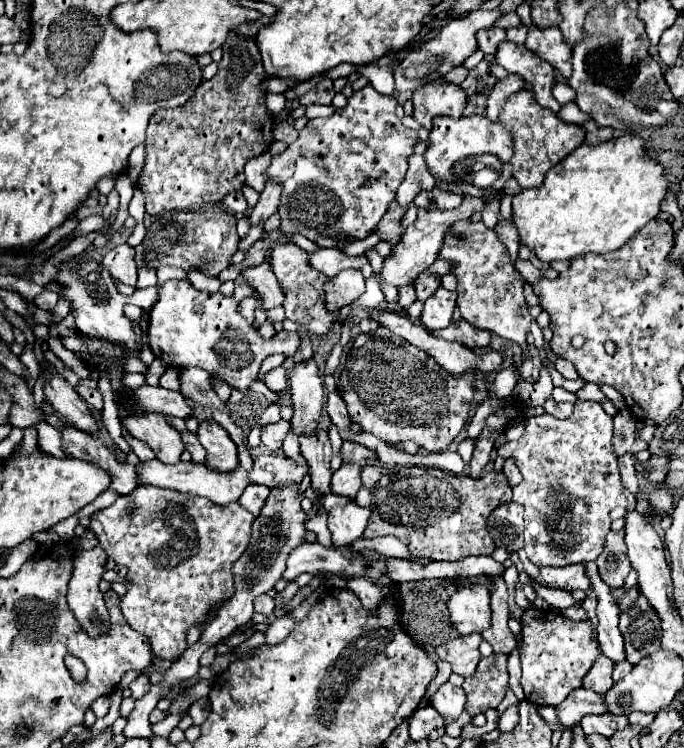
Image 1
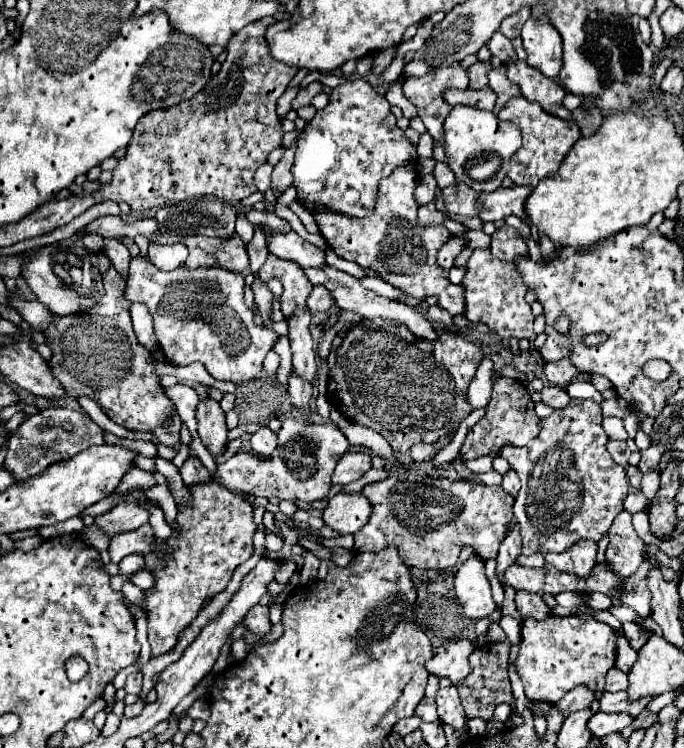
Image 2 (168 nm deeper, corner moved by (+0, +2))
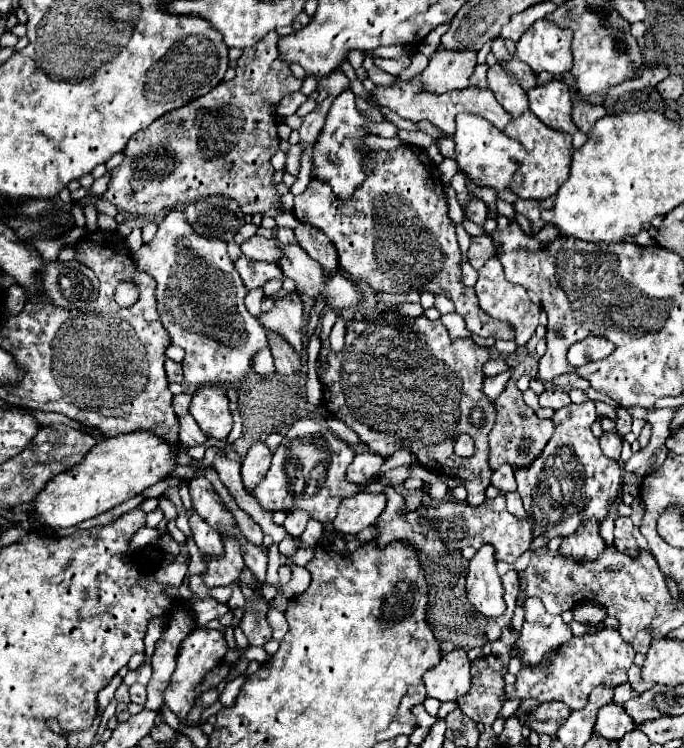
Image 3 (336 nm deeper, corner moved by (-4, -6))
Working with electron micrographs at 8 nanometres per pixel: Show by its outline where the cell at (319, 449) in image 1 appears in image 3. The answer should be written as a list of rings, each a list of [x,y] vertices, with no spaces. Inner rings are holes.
[[[277,333],[267,335],[267,341],[269,341],[271,355],[273,355],[275,371],[283,373],[283,375],[297,375],[301,361],[299,361],[297,353],[293,351],[293,347],[287,345],[287,341],[283,341],[283,337],[279,337]]]

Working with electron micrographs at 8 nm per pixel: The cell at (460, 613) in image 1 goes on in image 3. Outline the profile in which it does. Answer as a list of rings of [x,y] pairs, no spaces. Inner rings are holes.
[[[487,543],[469,561],[467,597],[485,617],[499,617],[505,611],[503,585],[495,565],[495,549]]]

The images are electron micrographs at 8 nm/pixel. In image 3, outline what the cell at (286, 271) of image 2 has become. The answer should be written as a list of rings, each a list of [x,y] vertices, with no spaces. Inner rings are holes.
[[[247,257],[235,259],[235,267],[243,279],[243,285],[247,289],[263,287],[269,279],[283,279],[281,269],[275,263],[265,263],[265,261],[251,261]]]

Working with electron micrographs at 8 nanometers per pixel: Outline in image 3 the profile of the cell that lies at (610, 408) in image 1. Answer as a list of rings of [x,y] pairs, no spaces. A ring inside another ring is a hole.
[[[617,407],[617,415],[619,415],[619,419],[617,419],[617,423],[615,423],[617,433],[619,433],[619,435],[627,435],[627,433],[631,431],[631,415],[629,415],[623,407]]]

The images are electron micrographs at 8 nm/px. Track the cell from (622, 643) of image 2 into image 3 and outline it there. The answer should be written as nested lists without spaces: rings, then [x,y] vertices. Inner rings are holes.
[[[632,665],[629,669],[629,685],[631,685],[635,691],[639,691],[639,693],[645,691],[645,683],[643,683],[643,679],[641,679],[641,668],[637,667],[637,665]]]

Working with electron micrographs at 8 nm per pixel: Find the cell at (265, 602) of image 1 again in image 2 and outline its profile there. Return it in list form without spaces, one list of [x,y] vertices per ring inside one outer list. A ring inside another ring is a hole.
[[[255,605],[247,617],[245,617],[247,629],[253,631],[255,635],[267,635],[271,629],[271,621],[269,621],[269,607],[263,605]]]

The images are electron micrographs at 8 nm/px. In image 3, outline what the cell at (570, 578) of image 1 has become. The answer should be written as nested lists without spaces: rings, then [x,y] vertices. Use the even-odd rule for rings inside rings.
[[[589,519],[585,521],[573,535],[565,537],[559,551],[569,553],[571,557],[591,559],[597,557],[605,549],[605,541],[599,535],[599,521]]]

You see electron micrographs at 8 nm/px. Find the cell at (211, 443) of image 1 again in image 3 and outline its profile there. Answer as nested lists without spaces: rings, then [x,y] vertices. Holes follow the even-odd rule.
[[[217,385],[199,387],[191,399],[189,413],[195,417],[201,431],[213,441],[223,441],[231,431],[233,419],[229,411],[229,399],[225,395],[225,389]]]

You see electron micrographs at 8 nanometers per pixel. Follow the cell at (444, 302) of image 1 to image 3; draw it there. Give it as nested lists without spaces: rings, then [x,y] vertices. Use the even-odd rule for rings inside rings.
[[[401,145],[399,149],[391,151],[375,151],[363,161],[363,171],[367,173],[367,179],[355,189],[351,199],[345,203],[337,199],[333,189],[323,183],[321,179],[311,173],[311,181],[307,189],[295,197],[293,215],[297,221],[307,223],[311,227],[317,227],[323,231],[331,243],[337,249],[339,255],[339,269],[349,275],[355,283],[367,283],[373,291],[383,293],[443,293],[455,303],[457,313],[465,319],[467,329],[479,337],[495,337],[503,341],[513,341],[515,329],[511,329],[509,323],[495,321],[487,313],[483,313],[477,305],[477,297],[473,293],[473,287],[463,285],[461,281],[461,251],[455,235],[455,223],[449,219],[445,189],[439,179],[437,165],[427,157],[423,147],[417,145]]]

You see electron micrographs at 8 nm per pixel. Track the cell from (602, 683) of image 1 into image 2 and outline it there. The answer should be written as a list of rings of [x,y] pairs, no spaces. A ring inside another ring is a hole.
[[[577,685],[575,689],[571,689],[563,701],[559,701],[559,709],[565,711],[565,715],[573,713],[573,711],[579,711],[579,709],[587,709],[591,705],[591,701],[597,697],[597,691],[589,689],[587,685]]]

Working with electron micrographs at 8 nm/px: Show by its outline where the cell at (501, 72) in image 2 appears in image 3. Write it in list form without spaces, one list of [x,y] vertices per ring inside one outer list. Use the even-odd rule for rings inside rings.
[[[499,63],[489,67],[487,71],[487,89],[495,93],[495,99],[511,117],[519,117],[525,109],[529,109],[525,91],[519,87],[515,77],[507,73]]]

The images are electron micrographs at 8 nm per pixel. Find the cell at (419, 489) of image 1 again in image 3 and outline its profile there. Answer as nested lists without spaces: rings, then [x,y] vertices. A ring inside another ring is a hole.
[[[385,489],[387,495],[387,507],[377,519],[377,531],[379,539],[375,541],[379,547],[387,545],[389,541],[403,539],[411,545],[417,545],[417,551],[425,555],[439,557],[445,551],[463,549],[465,545],[473,545],[479,549],[483,543],[491,543],[495,547],[495,557],[507,563],[515,563],[531,545],[533,533],[525,519],[513,517],[505,507],[505,497],[499,499],[487,499],[483,505],[471,507],[457,501],[441,501],[439,507],[419,507],[411,513],[403,511],[403,497],[393,489]]]

